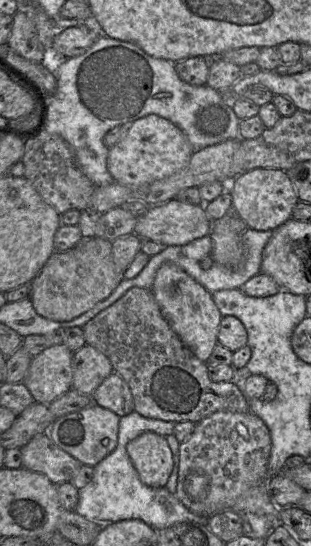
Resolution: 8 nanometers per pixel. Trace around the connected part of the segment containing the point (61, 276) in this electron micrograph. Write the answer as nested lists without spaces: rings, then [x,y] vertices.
[[[92,237],[83,239],[72,249],[54,252],[30,283],[30,300],[36,312],[55,322],[71,321],[108,298],[124,279],[112,257],[112,242]]]

